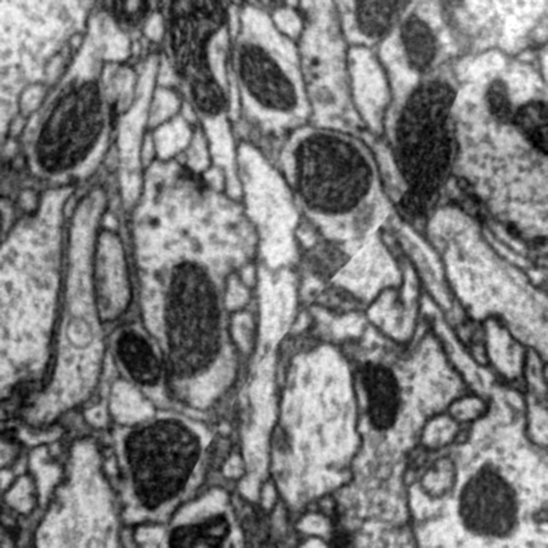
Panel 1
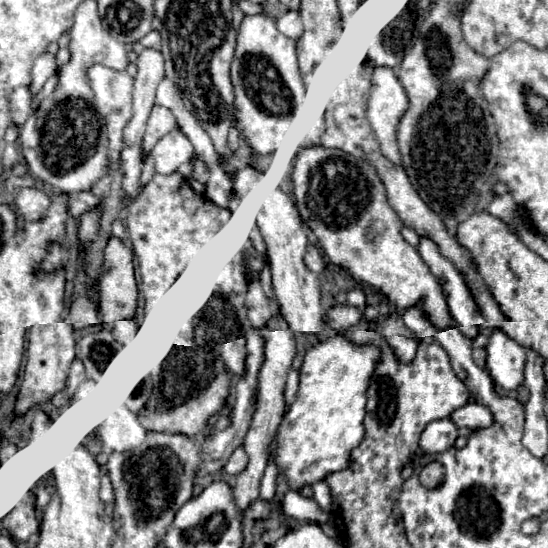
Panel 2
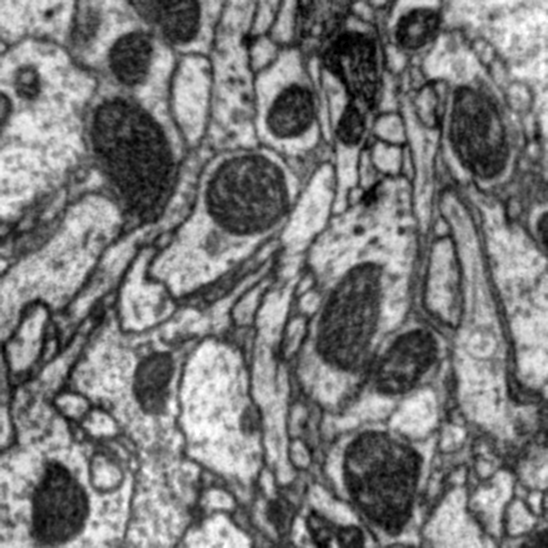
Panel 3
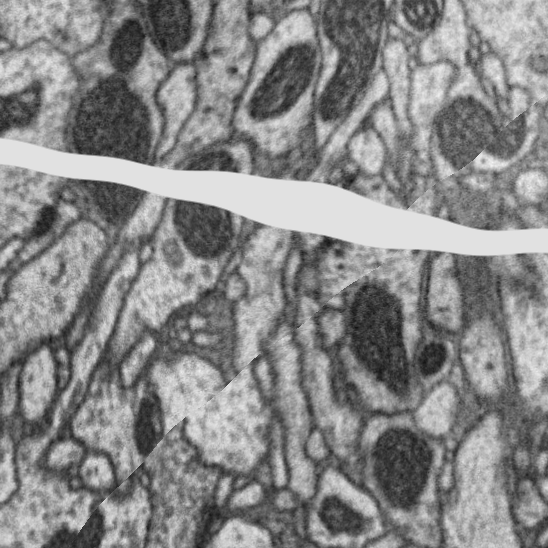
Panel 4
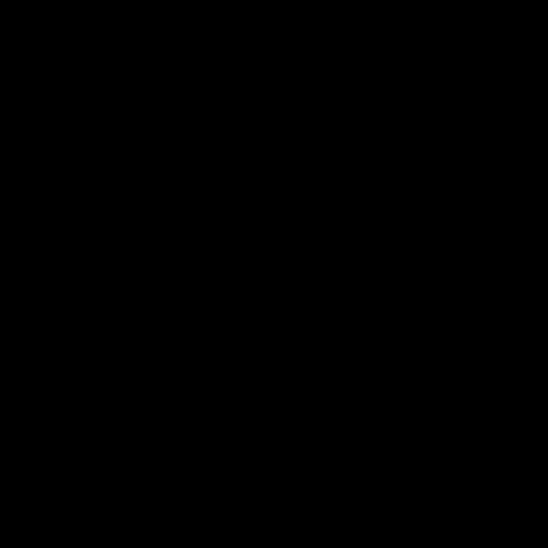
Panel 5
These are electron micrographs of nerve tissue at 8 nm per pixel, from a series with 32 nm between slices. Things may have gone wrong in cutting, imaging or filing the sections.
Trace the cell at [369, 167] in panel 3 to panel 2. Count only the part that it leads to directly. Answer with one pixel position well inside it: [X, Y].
[200, 173]

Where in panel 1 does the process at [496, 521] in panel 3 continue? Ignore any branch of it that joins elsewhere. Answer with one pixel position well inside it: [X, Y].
[47, 474]

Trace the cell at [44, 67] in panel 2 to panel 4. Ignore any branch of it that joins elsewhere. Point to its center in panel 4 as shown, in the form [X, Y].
[490, 67]

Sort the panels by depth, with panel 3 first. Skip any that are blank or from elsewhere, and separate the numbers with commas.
3, 1, 2, 4

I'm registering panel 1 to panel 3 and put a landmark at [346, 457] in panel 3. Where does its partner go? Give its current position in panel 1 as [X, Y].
[197, 440]

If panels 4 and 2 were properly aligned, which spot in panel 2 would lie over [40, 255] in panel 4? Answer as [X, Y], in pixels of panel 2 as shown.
[532, 254]

